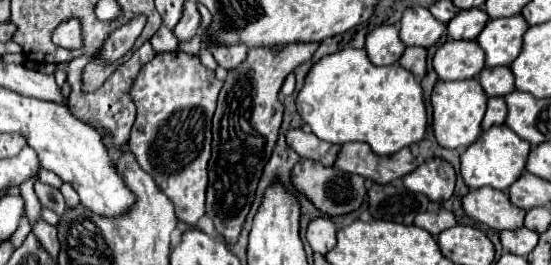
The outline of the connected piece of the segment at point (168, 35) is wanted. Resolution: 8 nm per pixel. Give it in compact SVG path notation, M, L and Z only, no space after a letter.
M162 25L162 27L158 29L158 33L150 39L150 43L152 43L152 47L154 47L154 51L156 51L156 53L178 49L178 39L176 39L174 31L172 31L172 29L168 29L166 25Z

